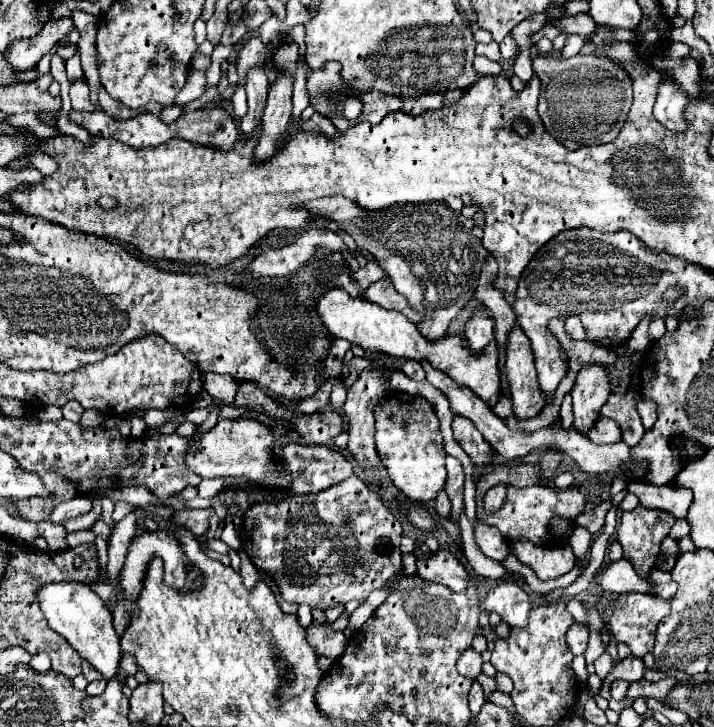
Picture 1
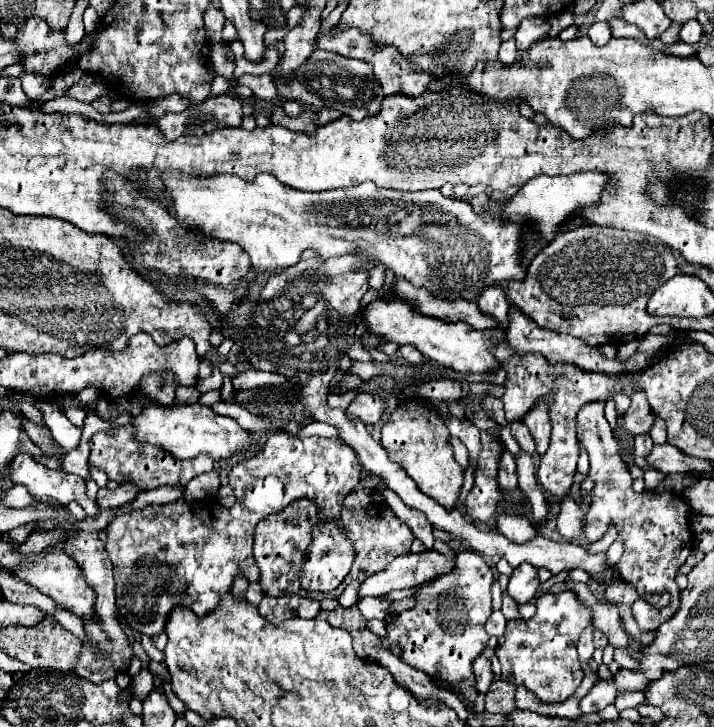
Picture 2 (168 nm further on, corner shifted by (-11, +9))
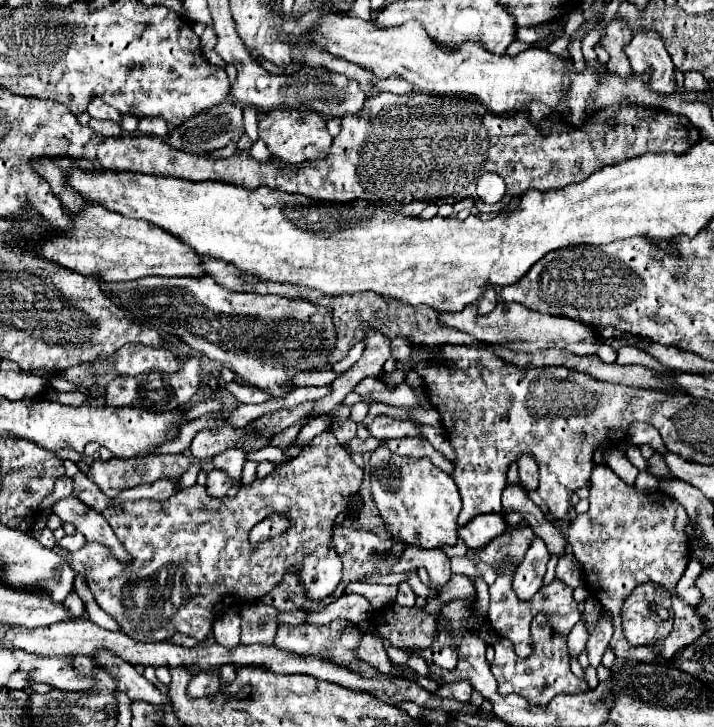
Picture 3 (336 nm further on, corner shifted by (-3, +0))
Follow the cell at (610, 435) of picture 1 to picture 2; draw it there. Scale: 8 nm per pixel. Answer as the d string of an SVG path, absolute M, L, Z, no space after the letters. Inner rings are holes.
M634 392L630 396L630 410L624 414L622 422L630 434L648 434L654 424L654 414L646 402L644 392Z

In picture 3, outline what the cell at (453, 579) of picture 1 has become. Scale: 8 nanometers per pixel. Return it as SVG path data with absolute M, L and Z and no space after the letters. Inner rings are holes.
M342 595L324 609L308 611L306 623L326 625L332 619L348 619L352 623L360 623L362 619L370 619L370 615L372 615L372 605L364 595Z

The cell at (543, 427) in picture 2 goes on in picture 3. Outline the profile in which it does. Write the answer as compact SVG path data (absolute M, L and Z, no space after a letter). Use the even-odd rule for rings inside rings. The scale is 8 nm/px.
M528 453L520 455L520 459L518 459L518 475L526 489L538 487L538 465L536 465L534 457L528 457Z

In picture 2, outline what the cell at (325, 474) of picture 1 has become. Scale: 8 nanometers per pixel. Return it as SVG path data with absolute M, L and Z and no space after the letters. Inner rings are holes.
M274 432L256 456L240 462L230 470L228 484L232 486L236 496L236 502L230 508L216 506L212 500L196 502L186 498L180 498L172 504L150 504L142 510L114 508L106 526L106 534L108 534L106 552L114 564L118 612L136 632L142 632L146 636L156 636L164 632L168 616L176 606L190 608L192 612L196 612L196 616L206 616L208 612L212 612L212 608L220 604L222 596L230 592L236 576L244 576L248 582L260 582L260 570L252 556L254 526L270 512L276 512L298 498L308 498L318 506L318 522L320 522L312 530L312 544L308 546L306 562L300 572L300 586L304 590L316 590L316 592L330 592L338 588L338 584L348 576L356 556L354 546L338 526L338 516L344 498L360 482L360 472L362 472L362 464L356 452L352 452L352 448L344 444L340 438L310 436L300 440L288 432Z

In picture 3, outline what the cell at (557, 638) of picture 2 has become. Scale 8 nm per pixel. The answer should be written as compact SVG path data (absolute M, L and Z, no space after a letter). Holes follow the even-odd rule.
M538 613L532 621L530 627L532 633L532 655L522 659L516 657L512 643L508 639L500 639L494 645L494 661L492 661L492 675L498 681L498 693L508 695L508 693L516 693L528 701L532 701L532 705L546 705L548 701L552 701L556 695L560 693L584 693L588 689L586 681L574 677L574 673L570 671L570 657L566 651L566 637L558 635L550 621L548 615Z

